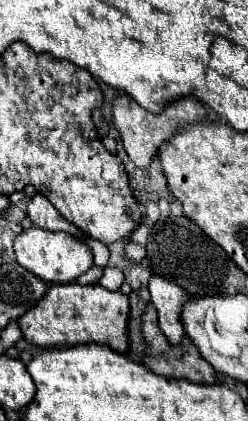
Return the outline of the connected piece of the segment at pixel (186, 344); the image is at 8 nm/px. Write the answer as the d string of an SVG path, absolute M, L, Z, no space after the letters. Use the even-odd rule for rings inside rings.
M146 305L142 317L140 317L140 323L142 323L142 337L146 341L146 357L144 357L144 365L158 373L158 375L166 375L166 377L182 377L182 379L190 379L194 383L216 383L216 371L202 359L202 355L198 353L198 349L194 347L194 343L184 335L180 345L172 345L164 333L160 331L160 325L158 325L158 311L154 309L154 305Z

